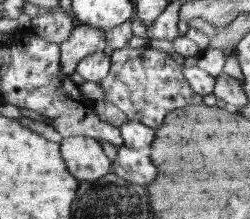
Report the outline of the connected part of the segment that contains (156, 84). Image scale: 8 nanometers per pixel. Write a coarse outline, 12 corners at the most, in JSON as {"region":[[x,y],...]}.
{"region":[[151,46],[111,50],[98,83],[128,120],[156,130],[203,104],[182,66]]}

